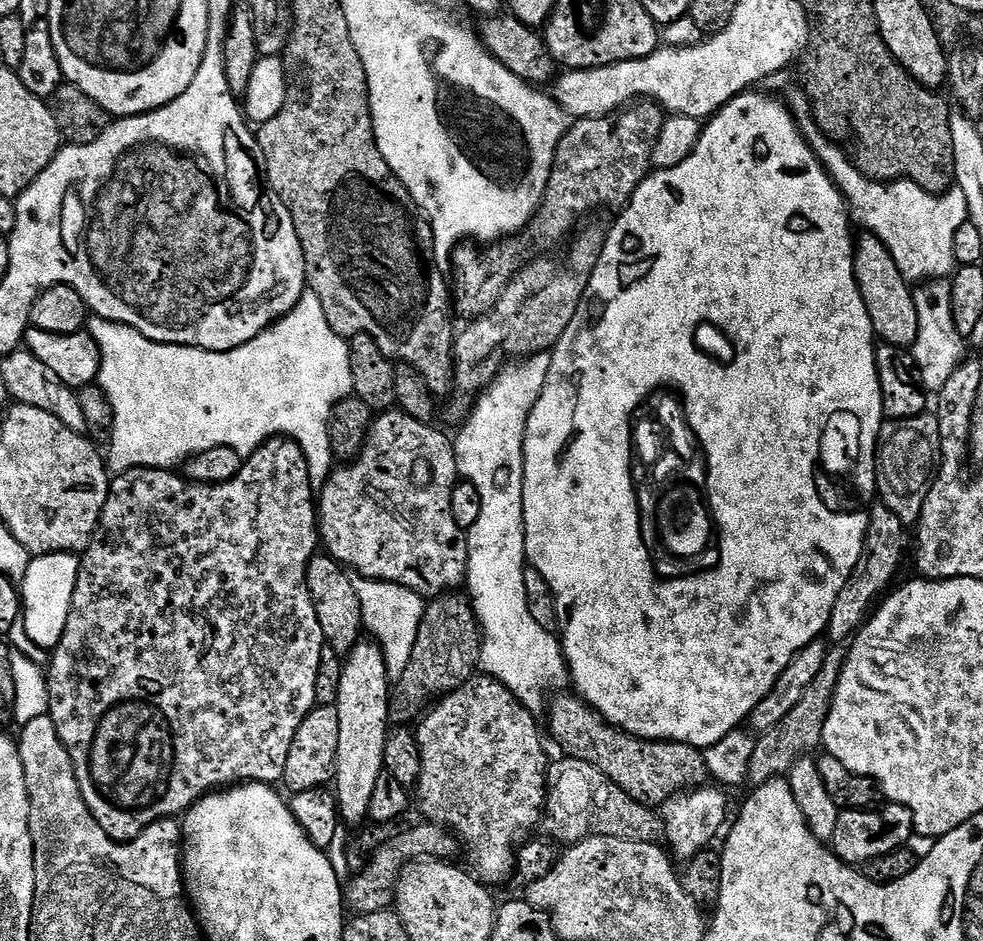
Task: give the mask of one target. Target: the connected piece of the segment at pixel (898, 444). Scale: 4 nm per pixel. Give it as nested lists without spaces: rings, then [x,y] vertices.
[[[925,414],[905,420],[888,420],[880,425],[880,440],[876,444],[878,475],[876,487],[879,499],[888,507],[905,526],[916,526],[928,497],[928,490],[940,467],[940,431],[935,415]]]

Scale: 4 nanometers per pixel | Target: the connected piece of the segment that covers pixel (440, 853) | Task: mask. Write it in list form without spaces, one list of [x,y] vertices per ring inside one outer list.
[[[423,822],[417,828],[409,827],[400,837],[394,837],[381,845],[370,856],[369,863],[351,877],[343,889],[344,903],[353,913],[365,916],[375,912],[383,912],[393,907],[396,898],[397,880],[400,873],[411,861],[431,858],[433,861],[447,861],[456,852],[458,840],[447,828],[435,822]]]

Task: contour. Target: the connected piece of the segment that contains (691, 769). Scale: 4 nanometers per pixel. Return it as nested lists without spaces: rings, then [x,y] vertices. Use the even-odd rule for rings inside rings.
[[[574,694],[558,696],[548,706],[550,734],[567,759],[589,762],[635,801],[659,808],[680,791],[703,787],[709,779],[703,753],[689,744],[644,740],[613,728]]]

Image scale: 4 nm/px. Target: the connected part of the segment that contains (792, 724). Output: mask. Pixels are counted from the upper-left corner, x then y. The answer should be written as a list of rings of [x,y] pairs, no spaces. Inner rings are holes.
[[[829,647],[828,657],[822,670],[818,670],[814,682],[810,682],[810,687],[803,692],[801,700],[794,705],[794,710],[790,710],[790,714],[786,714],[786,718],[782,718],[782,722],[778,722],[778,726],[770,726],[770,730],[759,733],[748,772],[748,780],[753,785],[765,784],[767,780],[787,777],[799,759],[815,753],[815,748],[821,747],[826,718],[830,714],[830,706],[834,698],[834,690],[838,686],[838,678],[842,678],[842,670],[847,660],[847,647]]]

